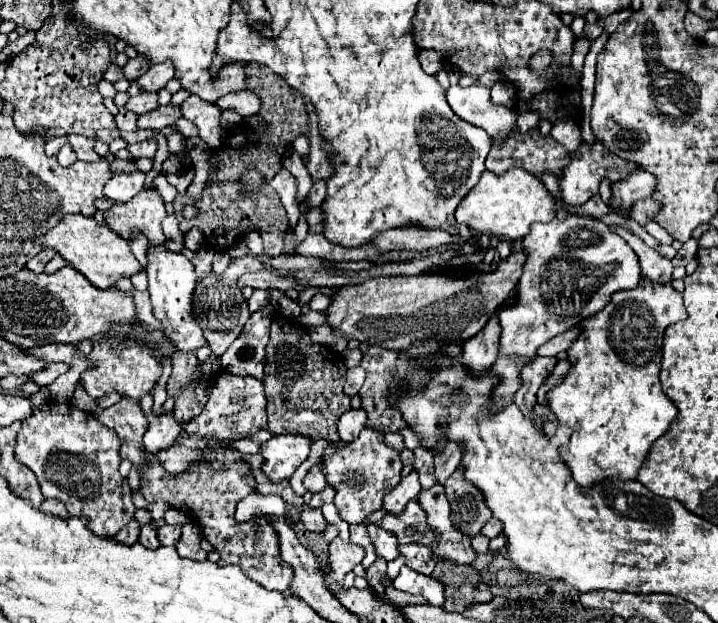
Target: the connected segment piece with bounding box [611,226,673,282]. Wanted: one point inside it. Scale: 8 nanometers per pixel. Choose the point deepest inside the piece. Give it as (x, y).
(655, 267)

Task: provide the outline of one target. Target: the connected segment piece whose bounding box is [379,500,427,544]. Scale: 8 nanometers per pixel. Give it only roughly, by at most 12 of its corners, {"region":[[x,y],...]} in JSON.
{"region":[[411,500],[403,514],[385,516],[379,528],[411,544],[427,530],[423,510]]}

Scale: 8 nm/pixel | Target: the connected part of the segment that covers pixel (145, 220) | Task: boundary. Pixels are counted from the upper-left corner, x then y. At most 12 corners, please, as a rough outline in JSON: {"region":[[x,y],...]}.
{"region":[[143,190],[105,212],[111,232],[129,242],[143,234],[151,246],[161,230],[165,204],[157,190]]}

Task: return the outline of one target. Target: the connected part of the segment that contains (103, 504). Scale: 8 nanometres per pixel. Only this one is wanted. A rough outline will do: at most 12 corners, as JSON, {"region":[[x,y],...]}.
{"region":[[71,402],[37,406],[15,458],[45,498],[113,538],[137,512],[121,440]]}

